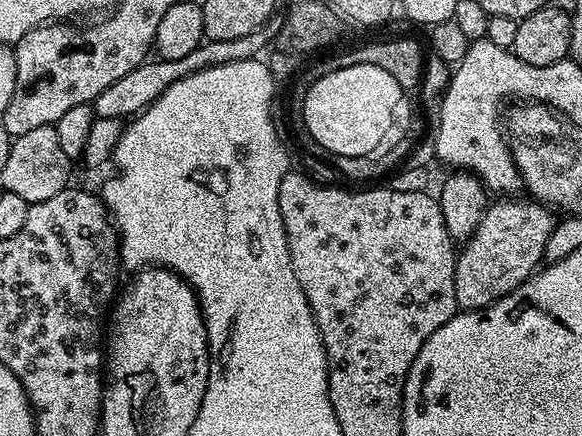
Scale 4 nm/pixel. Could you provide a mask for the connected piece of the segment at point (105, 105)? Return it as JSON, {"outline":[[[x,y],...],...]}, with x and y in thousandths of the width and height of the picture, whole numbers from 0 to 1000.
{"outline":[[[459,64],[440,69],[411,92],[366,96],[354,92],[344,96],[335,110],[335,119],[314,128],[314,138],[287,138],[285,142],[251,138],[241,151],[225,156],[225,165],[218,165],[218,174],[198,183],[198,193],[177,202],[177,211],[170,211],[170,220],[156,239],[160,259],[168,271],[227,273],[244,252],[251,252],[304,179],[332,170],[337,161],[351,161],[356,151],[373,151],[376,144],[409,142],[411,138],[443,131],[445,119],[459,101],[462,106],[467,94],[467,71],[462,73],[460,69]]]}

